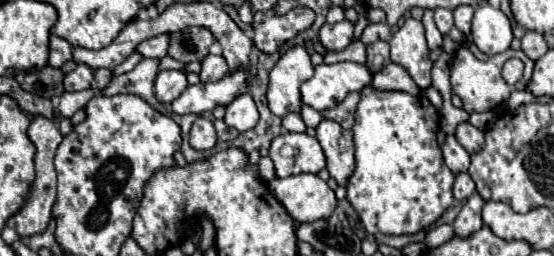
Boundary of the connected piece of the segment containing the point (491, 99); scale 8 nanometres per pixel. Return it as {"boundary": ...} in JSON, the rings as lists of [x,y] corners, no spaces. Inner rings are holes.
{"boundary":[[[461,48],[461,50],[455,52],[453,64],[451,64],[451,82],[453,82],[453,92],[463,100],[463,108],[467,112],[487,112],[487,110],[493,110],[495,106],[499,106],[501,102],[505,102],[513,90],[525,90],[531,72],[533,72],[533,62],[521,50],[515,52],[515,50],[509,48],[507,52],[497,54],[497,56],[491,56],[487,62],[481,62],[467,48]],[[513,56],[517,56],[517,58],[521,58],[525,62],[525,74],[523,74],[523,78],[515,86],[509,86],[503,80],[503,76],[501,76],[501,68],[503,68],[505,60],[509,60]]]}

